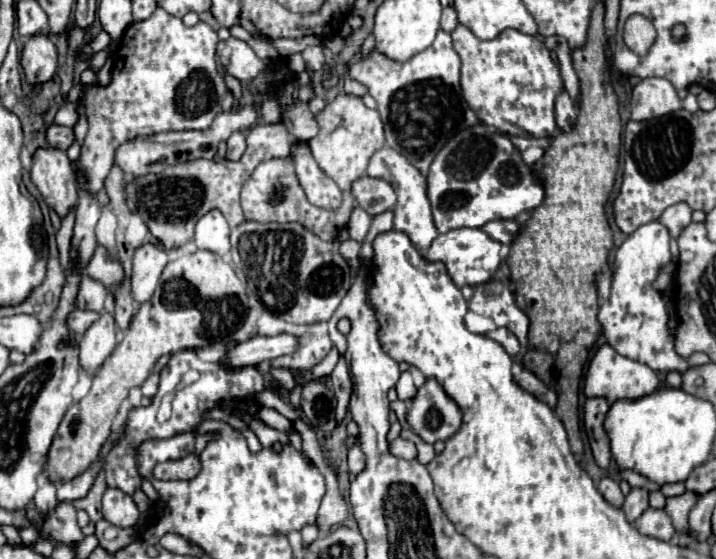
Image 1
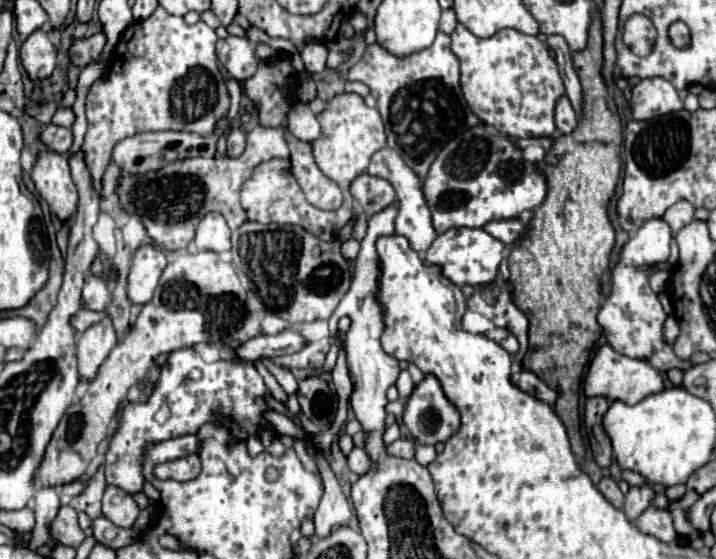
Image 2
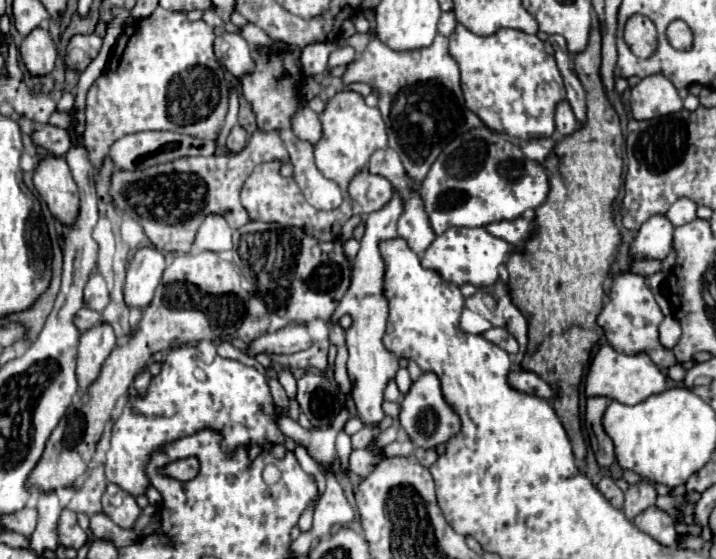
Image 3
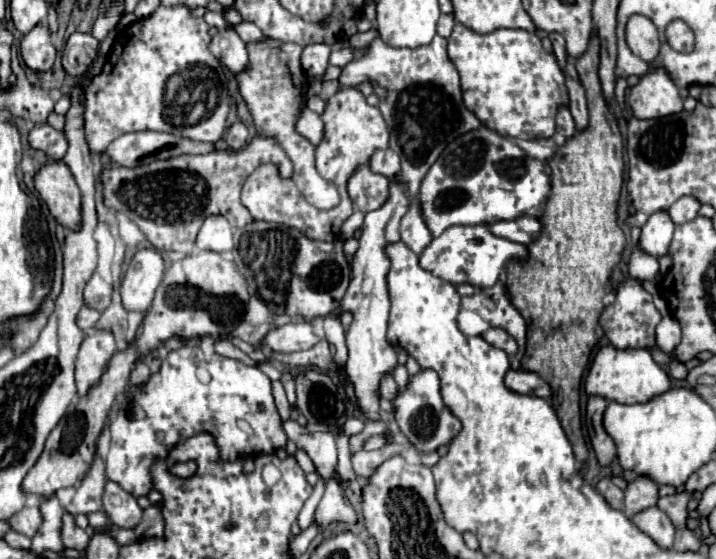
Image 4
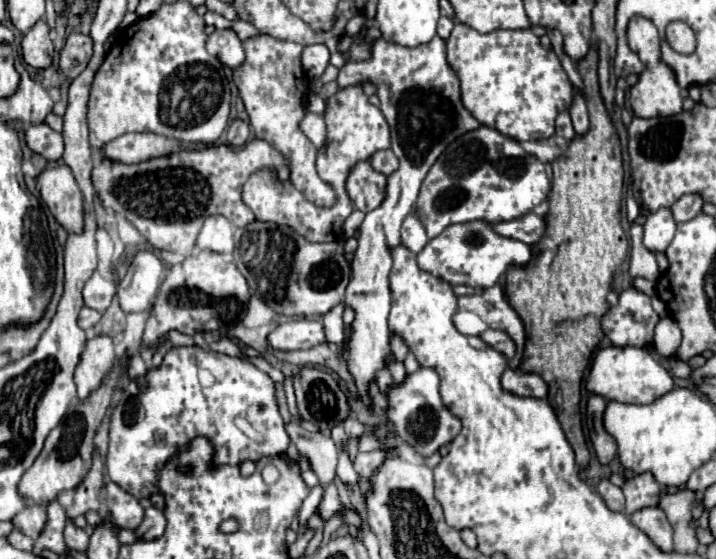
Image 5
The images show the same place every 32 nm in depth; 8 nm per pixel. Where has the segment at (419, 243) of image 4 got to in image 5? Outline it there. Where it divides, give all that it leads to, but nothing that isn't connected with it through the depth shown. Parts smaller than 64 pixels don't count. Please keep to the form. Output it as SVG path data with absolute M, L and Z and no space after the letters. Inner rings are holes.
M412 212L402 224L402 246L406 246L412 252L420 252L428 244L428 240L430 238L426 236L426 230L422 228L416 214Z

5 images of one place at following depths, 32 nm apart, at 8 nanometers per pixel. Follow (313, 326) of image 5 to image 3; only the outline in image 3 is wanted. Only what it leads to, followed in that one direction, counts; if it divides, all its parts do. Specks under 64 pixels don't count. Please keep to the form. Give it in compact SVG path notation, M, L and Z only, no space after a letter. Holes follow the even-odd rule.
M288 324L276 332L268 332L254 340L250 344L248 356L254 356L258 352L270 352L270 354L294 354L300 350L306 350L312 346L312 338L308 334L306 324Z

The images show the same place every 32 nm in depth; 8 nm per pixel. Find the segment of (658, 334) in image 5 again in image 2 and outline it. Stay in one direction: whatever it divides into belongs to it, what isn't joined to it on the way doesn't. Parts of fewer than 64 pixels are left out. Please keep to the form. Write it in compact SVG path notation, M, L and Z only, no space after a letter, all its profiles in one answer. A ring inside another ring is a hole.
M668 316L666 322L664 322L664 342L666 344L674 344L674 340L676 340L678 334L680 334L678 320L674 316Z

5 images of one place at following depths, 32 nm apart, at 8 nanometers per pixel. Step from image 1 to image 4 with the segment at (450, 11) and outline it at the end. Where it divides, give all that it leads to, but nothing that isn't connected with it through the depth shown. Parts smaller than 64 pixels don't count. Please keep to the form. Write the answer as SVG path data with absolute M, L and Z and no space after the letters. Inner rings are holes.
M442 14L440 20L438 20L438 34L444 36L444 38L448 38L450 32L452 32L452 28L454 28L454 16L452 14Z

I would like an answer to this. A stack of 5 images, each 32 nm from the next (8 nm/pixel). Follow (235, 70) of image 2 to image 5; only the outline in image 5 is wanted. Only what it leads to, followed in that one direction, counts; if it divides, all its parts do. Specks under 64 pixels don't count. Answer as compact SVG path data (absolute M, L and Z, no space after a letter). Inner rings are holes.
M214 30L206 40L206 48L222 64L230 68L238 68L246 58L242 50L242 42L234 30Z

